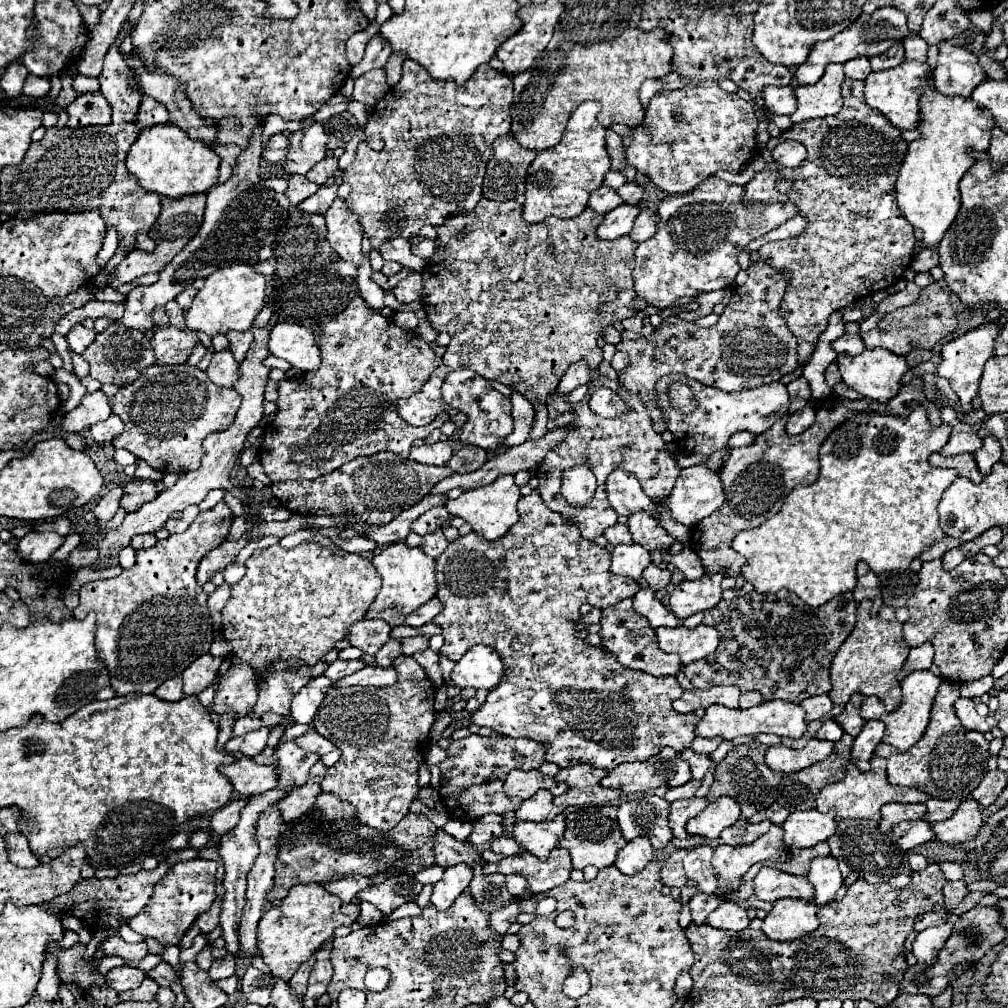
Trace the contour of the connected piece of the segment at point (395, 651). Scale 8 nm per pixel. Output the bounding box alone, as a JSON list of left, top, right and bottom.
[374,640,402,668]

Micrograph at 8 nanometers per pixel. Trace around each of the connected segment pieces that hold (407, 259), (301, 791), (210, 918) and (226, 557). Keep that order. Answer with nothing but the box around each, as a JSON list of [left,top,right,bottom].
[[376,238,426,272],[278,760,327,822],[196,902,220,934],[196,534,250,586]]

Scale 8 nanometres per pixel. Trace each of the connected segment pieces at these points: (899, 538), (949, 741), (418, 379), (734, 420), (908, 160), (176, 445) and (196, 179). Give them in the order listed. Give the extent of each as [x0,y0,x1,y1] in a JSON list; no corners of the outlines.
[[732,408,956,608],[876,680,990,800],[260,296,449,482],[656,380,788,456],[896,80,994,248],[110,364,240,474],[126,124,220,200]]

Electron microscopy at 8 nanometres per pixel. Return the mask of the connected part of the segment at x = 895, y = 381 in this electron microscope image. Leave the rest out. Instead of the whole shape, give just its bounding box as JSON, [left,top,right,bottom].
[836,348,908,404]

